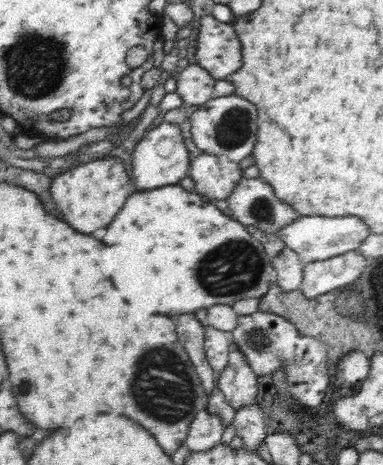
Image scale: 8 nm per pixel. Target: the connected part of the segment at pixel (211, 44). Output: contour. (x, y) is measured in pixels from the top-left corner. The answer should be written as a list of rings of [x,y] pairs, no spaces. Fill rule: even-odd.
[[[204,16],[200,20],[198,40],[196,40],[197,64],[206,68],[218,80],[228,79],[240,72],[244,64],[244,47],[233,23],[220,21],[212,16]]]

